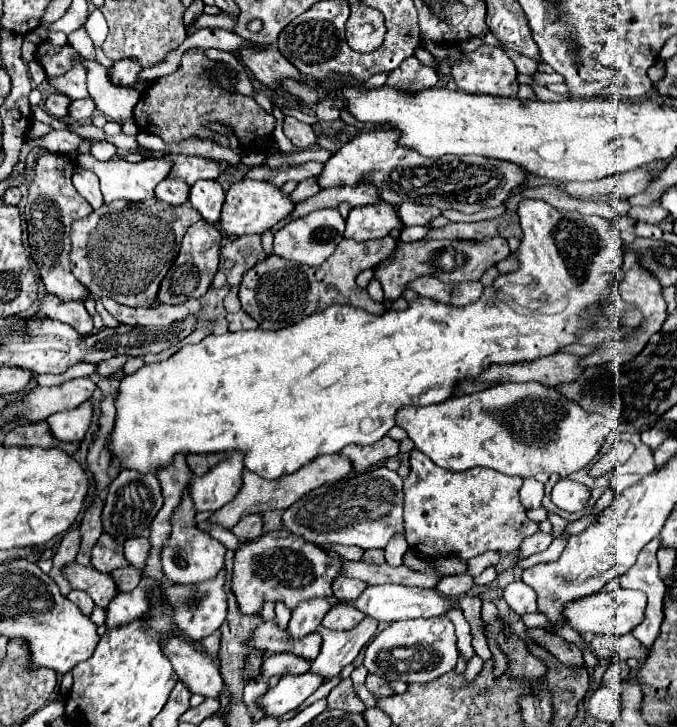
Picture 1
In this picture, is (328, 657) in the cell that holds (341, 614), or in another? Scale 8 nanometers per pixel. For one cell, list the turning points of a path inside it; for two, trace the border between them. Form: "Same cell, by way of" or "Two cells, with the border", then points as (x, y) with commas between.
Two cells, with the border (322, 625), (325, 628), (328, 628), (329, 630), (344, 632), (355, 628), (357, 624), (361, 623), (361, 620), (363, 620), (364, 617)

